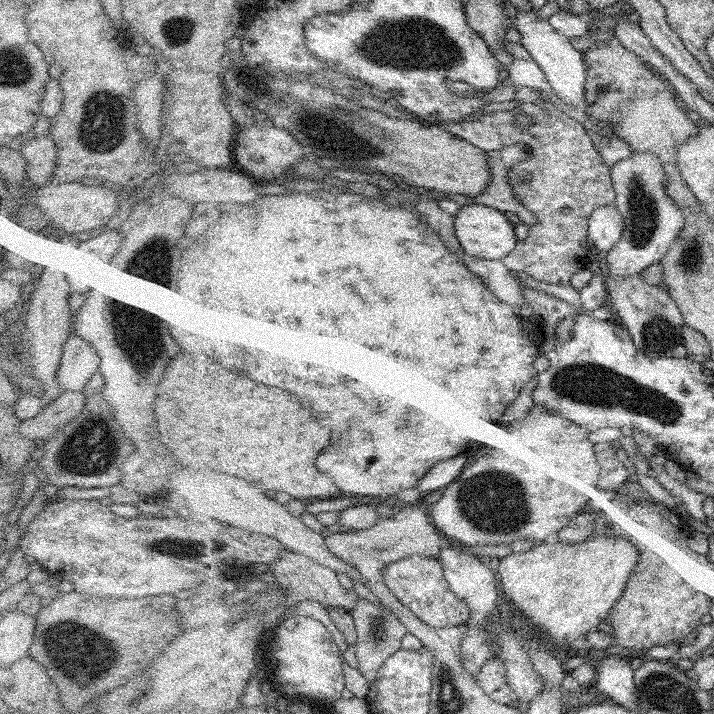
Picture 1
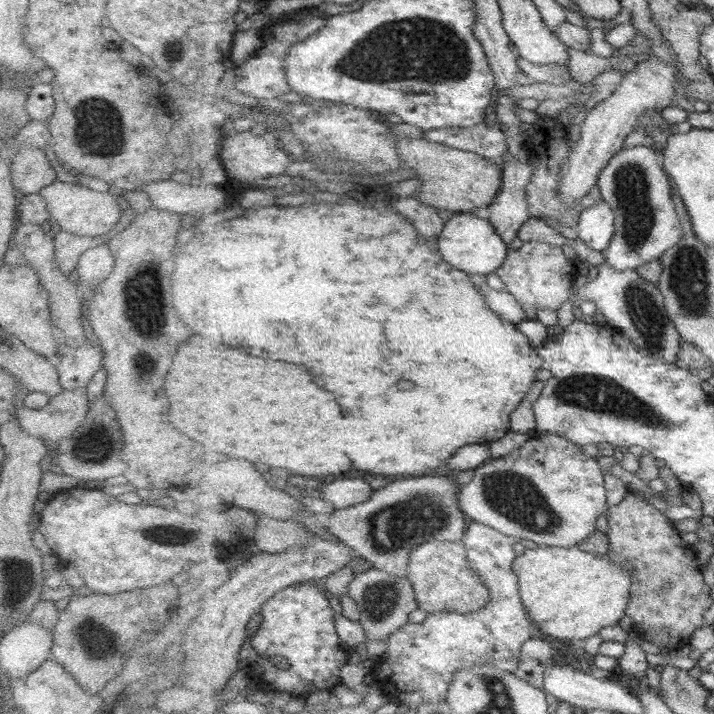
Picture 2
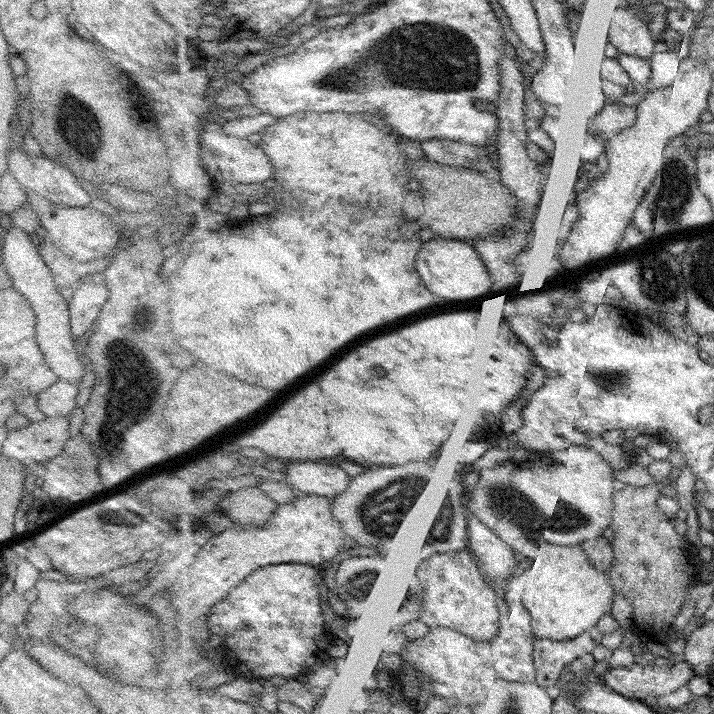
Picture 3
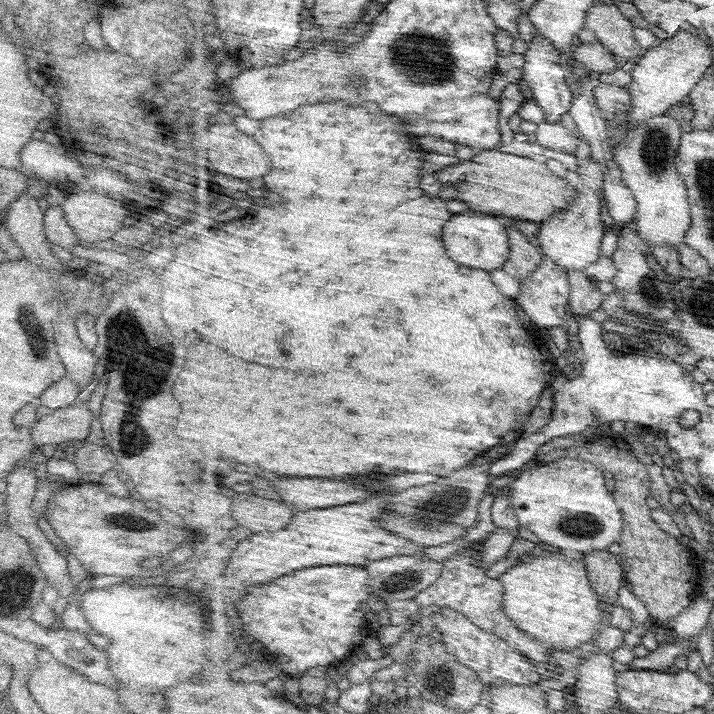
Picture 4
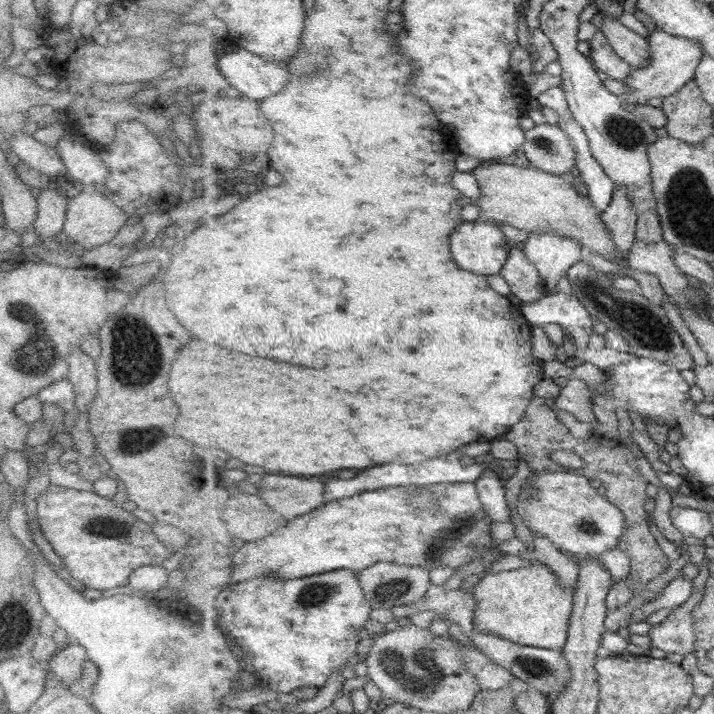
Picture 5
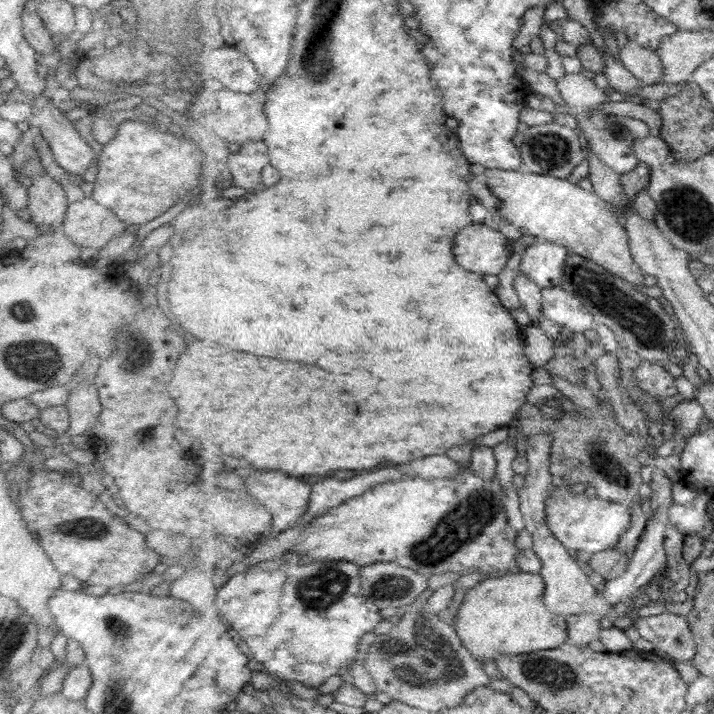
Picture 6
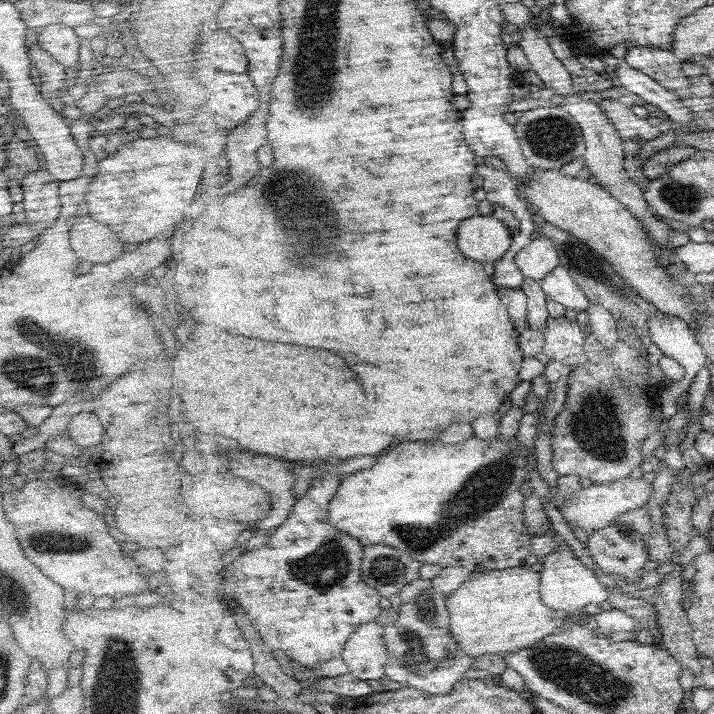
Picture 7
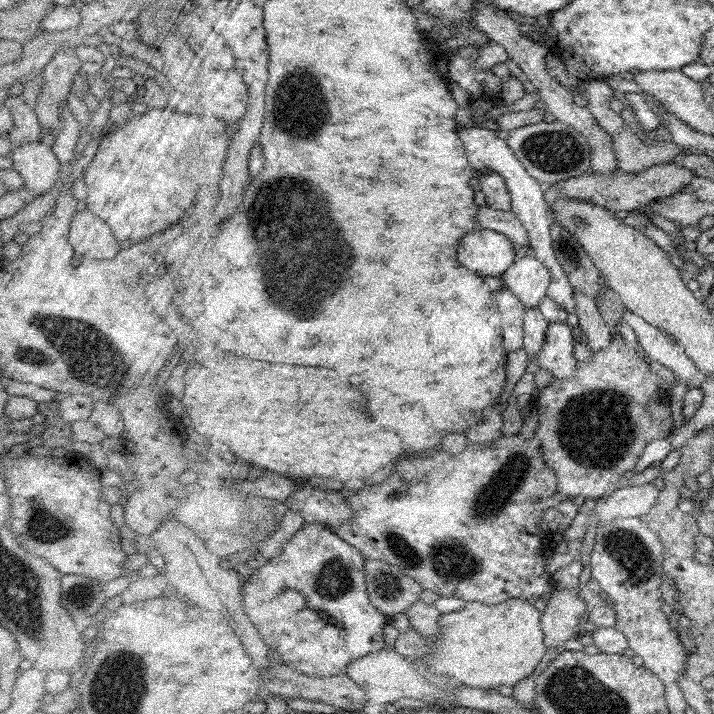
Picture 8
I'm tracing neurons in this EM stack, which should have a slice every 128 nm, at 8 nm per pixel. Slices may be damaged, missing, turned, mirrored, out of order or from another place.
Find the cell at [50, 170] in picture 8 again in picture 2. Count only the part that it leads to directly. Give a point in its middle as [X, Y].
[68, 248]

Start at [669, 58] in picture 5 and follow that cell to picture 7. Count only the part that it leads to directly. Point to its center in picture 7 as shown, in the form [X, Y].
[706, 32]

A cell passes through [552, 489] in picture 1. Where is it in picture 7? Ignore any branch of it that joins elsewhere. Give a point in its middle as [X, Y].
[593, 509]

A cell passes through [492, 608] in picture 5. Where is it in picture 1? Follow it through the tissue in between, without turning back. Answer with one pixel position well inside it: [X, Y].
[575, 592]

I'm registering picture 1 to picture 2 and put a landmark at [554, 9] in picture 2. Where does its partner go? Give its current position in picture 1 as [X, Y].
[559, 7]

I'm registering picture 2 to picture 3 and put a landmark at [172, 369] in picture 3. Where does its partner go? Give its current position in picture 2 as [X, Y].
[173, 343]

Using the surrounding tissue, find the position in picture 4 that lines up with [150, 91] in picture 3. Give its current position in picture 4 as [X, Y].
[168, 100]

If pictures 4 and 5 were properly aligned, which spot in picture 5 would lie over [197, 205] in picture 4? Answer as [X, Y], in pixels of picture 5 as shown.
[203, 192]

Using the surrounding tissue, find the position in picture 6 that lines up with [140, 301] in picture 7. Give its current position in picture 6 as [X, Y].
[140, 287]

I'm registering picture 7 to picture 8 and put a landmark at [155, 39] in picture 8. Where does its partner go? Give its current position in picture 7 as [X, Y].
[152, 66]

